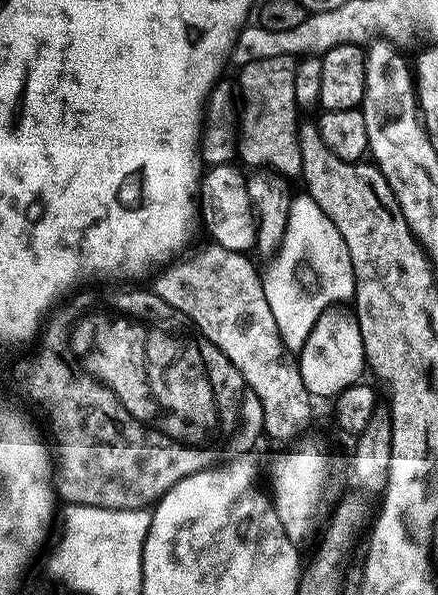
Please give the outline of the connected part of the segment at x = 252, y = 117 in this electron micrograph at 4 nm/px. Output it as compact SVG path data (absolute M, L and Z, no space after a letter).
M282 55L281 57L265 57L261 61L253 61L247 63L243 67L238 68L237 74L239 74L239 87L237 83L237 95L243 98L243 105L241 101L241 114L237 119L237 155L241 160L244 159L248 163L251 169L270 169L272 172L278 173L283 177L290 177L289 175L298 176L303 170L301 165L301 149L299 148L299 125L301 122L300 108L295 101L295 90L293 89L293 77L295 76L296 60L290 55Z

